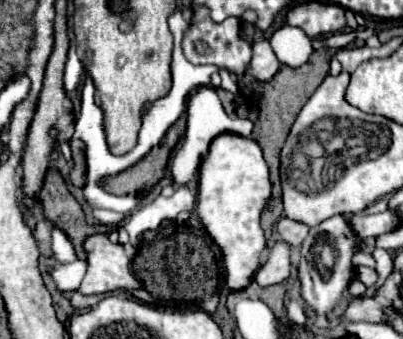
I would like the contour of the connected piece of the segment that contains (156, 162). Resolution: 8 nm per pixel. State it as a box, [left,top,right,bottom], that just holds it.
[105,120,185,194]

